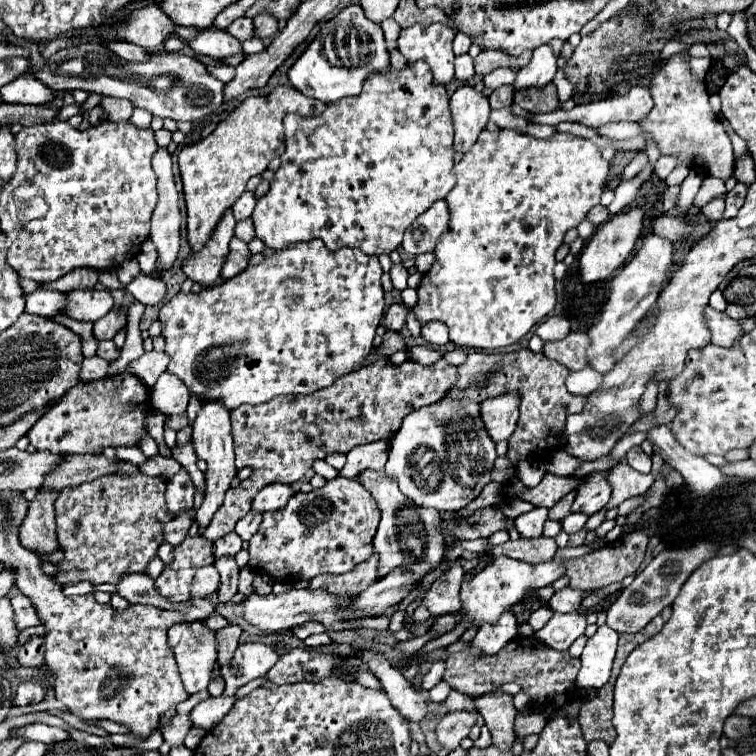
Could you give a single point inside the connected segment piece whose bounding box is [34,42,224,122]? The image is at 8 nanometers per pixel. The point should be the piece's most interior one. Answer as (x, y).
(190, 93)

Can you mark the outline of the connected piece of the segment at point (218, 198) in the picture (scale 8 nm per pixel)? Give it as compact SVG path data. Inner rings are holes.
M278 86L266 96L246 98L228 118L218 124L208 138L182 148L178 154L178 164L188 206L188 242L194 252L210 240L220 216L232 208L232 204L246 190L246 182L252 176L262 174L268 168L268 162L284 152L282 118L288 112L296 112L300 116L318 116L324 110L324 102L304 96L294 86Z

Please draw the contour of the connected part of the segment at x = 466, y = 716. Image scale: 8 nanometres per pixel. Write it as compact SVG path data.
M454 710L454 712L446 714L444 718L440 718L440 722L436 726L438 742L444 748L452 748L454 750L460 744L460 740L468 736L468 732L476 724L476 720L478 720L478 712Z

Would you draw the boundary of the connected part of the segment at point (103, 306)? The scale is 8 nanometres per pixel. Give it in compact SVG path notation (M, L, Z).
M76 288L66 292L66 306L64 314L72 320L96 322L106 316L114 308L114 298L108 290L94 290L94 288Z

